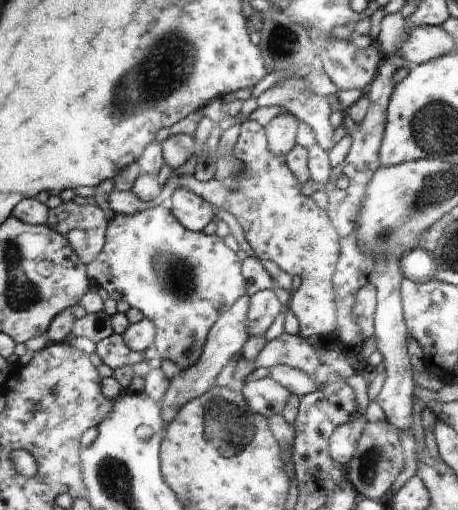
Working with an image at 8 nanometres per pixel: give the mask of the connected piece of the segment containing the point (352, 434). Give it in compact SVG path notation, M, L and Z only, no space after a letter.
M362 415L354 422L350 421L337 426L329 436L329 455L338 467L345 468L351 461L358 447L358 439L362 436L362 430L367 422L368 420Z

